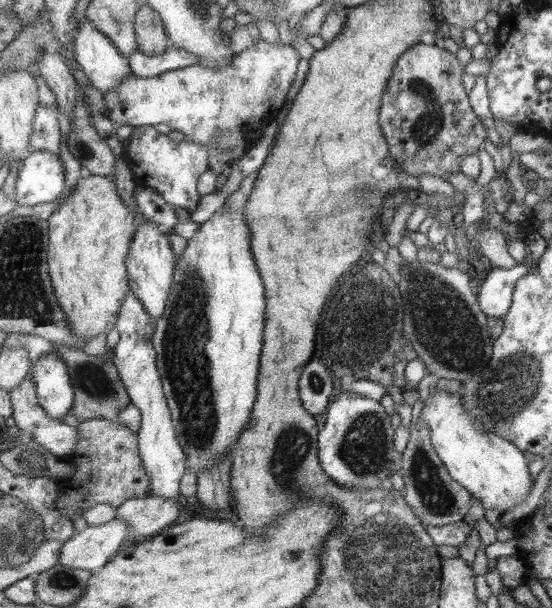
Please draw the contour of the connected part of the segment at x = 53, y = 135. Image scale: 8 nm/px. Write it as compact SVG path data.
M56 106L37 107L33 132L30 136L29 151L48 150L59 154L60 151L60 126L58 125L58 108Z

